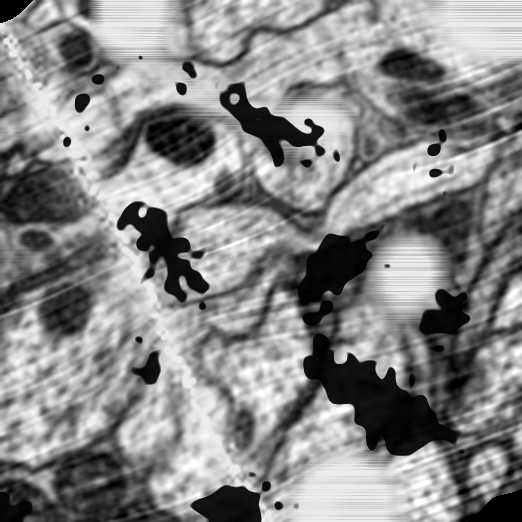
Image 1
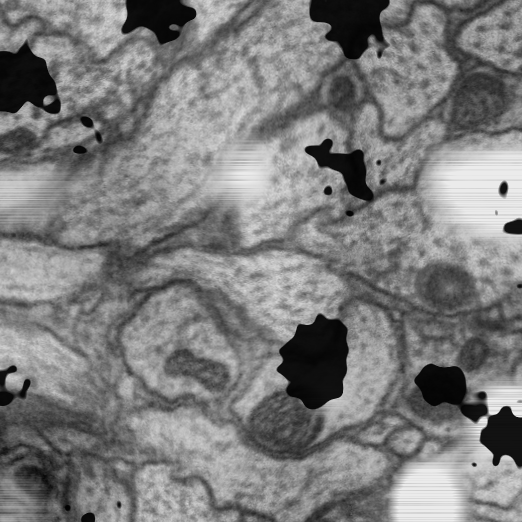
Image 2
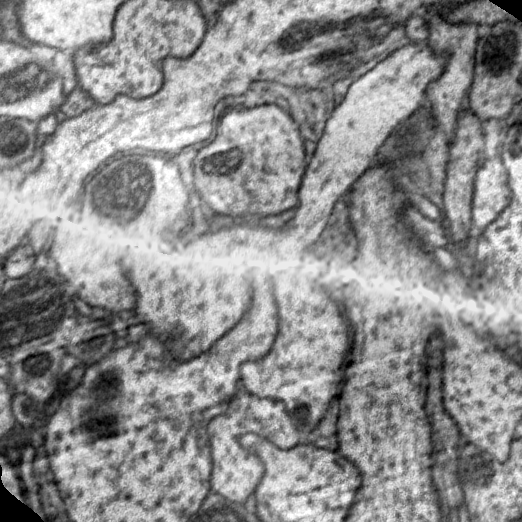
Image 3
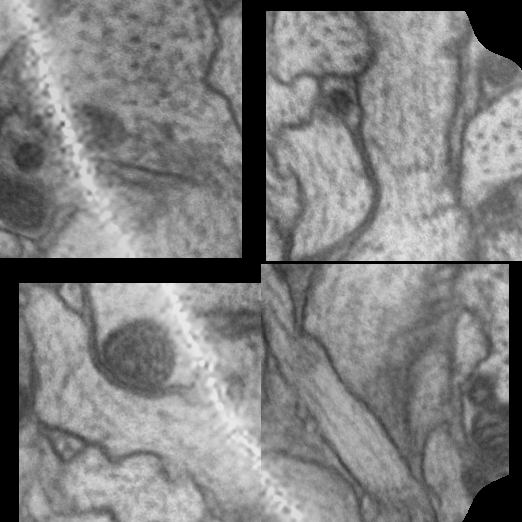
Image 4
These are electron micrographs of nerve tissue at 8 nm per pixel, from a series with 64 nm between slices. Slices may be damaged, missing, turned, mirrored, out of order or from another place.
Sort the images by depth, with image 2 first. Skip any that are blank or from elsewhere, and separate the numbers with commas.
2, 4, 3, 1

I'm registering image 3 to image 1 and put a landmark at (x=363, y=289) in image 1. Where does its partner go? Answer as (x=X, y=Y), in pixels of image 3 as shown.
(x=367, y=246)

